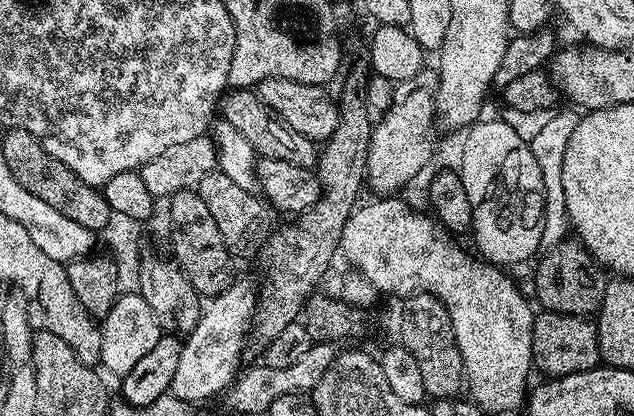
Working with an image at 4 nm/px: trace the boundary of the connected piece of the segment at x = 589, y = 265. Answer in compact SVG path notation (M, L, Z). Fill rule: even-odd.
M566 238L554 249L544 253L536 264L537 273L533 276L533 288L537 291L536 303L541 303L540 307L544 311L589 318L601 307L607 276L592 254L581 245L580 240Z

